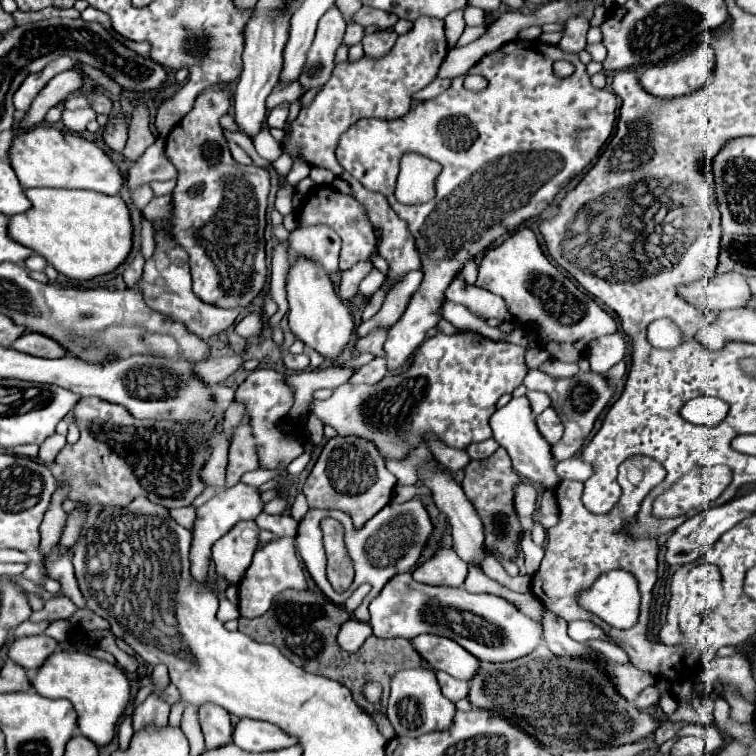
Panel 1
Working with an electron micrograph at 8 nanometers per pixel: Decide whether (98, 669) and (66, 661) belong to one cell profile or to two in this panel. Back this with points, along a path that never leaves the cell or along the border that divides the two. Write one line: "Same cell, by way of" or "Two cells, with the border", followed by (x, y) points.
Same cell, by way of (82, 668)

